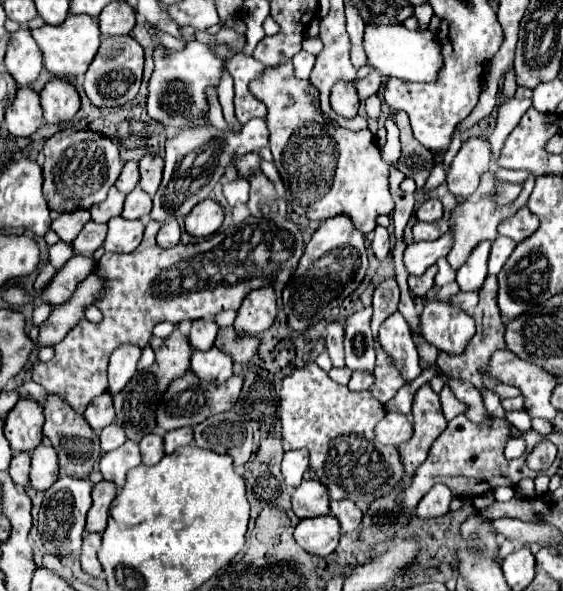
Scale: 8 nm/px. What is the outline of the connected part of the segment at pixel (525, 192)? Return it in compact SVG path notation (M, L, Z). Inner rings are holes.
M530 174L530 176L522 182L522 192L520 192L520 196L518 196L514 202L510 202L510 204L498 206L498 204L494 204L494 200L490 200L490 194L484 194L484 196L482 196L480 200L476 200L476 202L470 202L470 200L466 198L466 200L458 202L458 204L452 208L452 212L450 212L450 232L454 232L454 246L452 246L450 254L448 254L448 262L450 262L450 266L452 266L454 270L468 258L468 254L472 252L472 248L474 248L480 240L494 240L494 238L498 236L498 234L496 234L496 226L498 226L504 218L514 216L522 206L526 206L528 196L530 196L530 192L532 192L532 188L534 188L534 180L536 180L536 176Z

